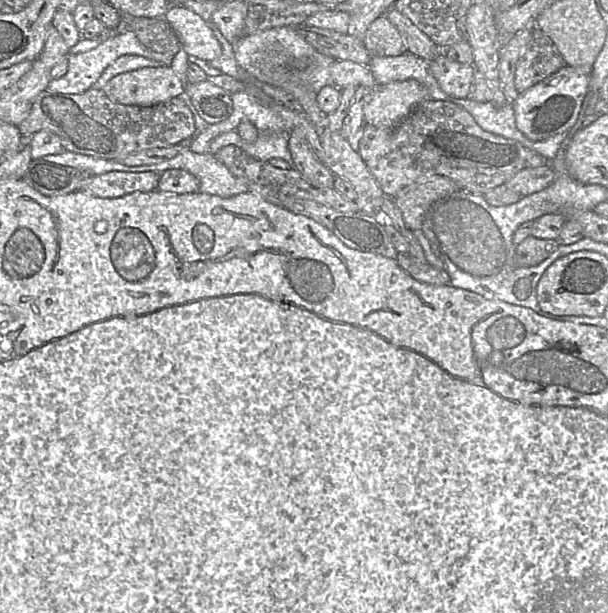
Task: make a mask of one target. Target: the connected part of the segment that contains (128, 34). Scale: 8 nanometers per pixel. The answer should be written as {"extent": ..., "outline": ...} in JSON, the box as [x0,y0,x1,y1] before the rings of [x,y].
{"extent":[47,29,174,94],"outline":[[[131,29],[118,31],[111,37],[104,40],[97,47],[79,54],[69,54],[67,58],[67,72],[64,76],[56,80],[51,80],[47,86],[47,91],[63,94],[80,94],[92,88],[94,83],[100,78],[105,69],[117,58],[126,54],[143,56],[152,60],[162,61],[164,66],[169,66],[174,55],[158,53],[145,47]]]}

